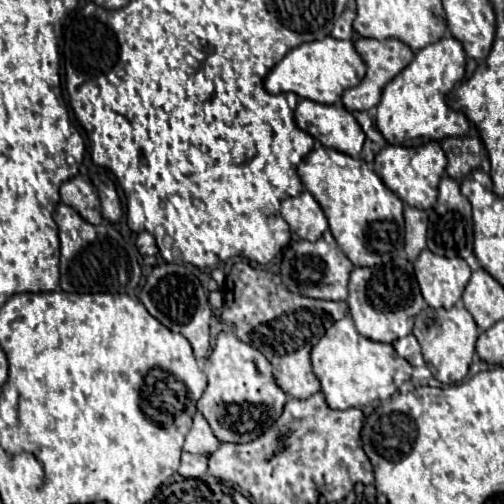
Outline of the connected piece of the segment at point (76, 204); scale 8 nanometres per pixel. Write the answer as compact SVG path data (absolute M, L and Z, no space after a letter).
M76 175L60 185L60 201L74 207L92 225L100 225L104 221L100 213L98 193L90 179L84 175Z

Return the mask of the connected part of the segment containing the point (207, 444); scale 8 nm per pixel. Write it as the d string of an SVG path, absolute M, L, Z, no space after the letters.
M202 413L194 415L194 425L186 435L184 451L188 453L200 453L200 455L212 455L220 447L220 441L214 437L208 421L204 419Z

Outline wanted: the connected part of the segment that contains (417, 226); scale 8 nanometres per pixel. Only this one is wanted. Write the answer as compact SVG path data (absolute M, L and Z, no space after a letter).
M404 207L404 221L406 221L406 255L410 261L414 261L422 249L426 249L426 227L428 217L422 209Z

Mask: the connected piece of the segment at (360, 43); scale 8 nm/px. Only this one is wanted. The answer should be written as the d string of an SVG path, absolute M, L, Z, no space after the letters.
M358 39L356 41L356 51L360 53L360 57L364 59L366 63L366 77L360 81L358 87L350 87L342 93L342 103L348 111L370 111L372 107L378 105L380 97L382 97L382 89L384 85L394 79L394 75L398 75L398 71L402 71L402 67L406 67L406 63L410 63L410 59L414 57L412 55L412 49L398 41L398 39L384 39L384 41L378 41L378 39Z

